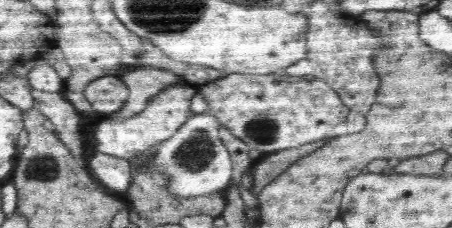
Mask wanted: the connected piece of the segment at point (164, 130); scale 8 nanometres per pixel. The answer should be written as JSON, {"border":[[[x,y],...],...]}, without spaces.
{"border":[[[176,85],[176,87],[170,87],[170,89],[162,91],[160,95],[156,95],[146,109],[126,121],[102,121],[102,123],[98,123],[98,127],[93,131],[94,139],[96,139],[96,151],[116,156],[119,162],[124,164],[131,157],[144,154],[146,149],[172,137],[177,129],[182,127],[182,124],[189,118],[190,99],[196,93],[198,91],[188,87],[188,85]]]}

